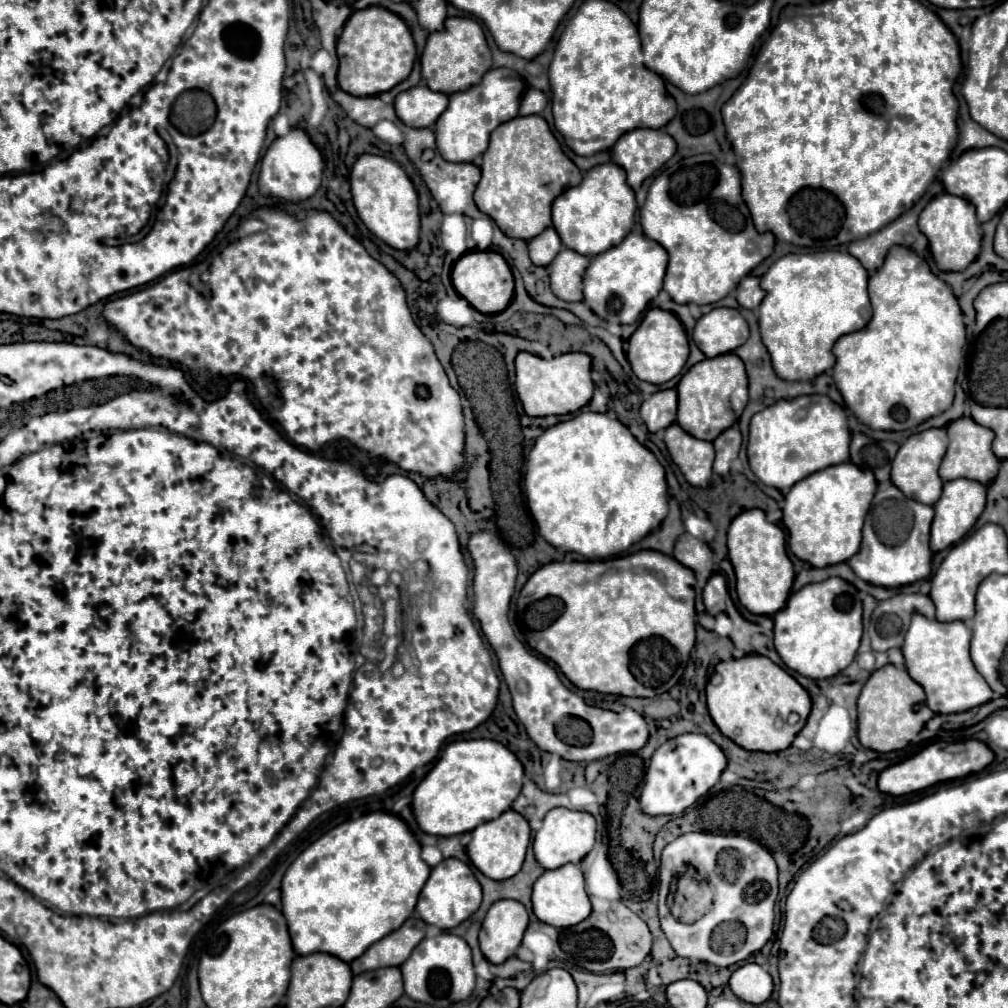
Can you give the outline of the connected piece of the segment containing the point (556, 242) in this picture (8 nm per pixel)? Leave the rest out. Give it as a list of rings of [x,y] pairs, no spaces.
[[[547,227],[541,235],[533,237],[527,245],[529,245],[531,261],[535,265],[543,265],[543,267],[547,267],[551,263],[551,259],[555,259],[555,255],[563,249],[563,243],[553,227]]]

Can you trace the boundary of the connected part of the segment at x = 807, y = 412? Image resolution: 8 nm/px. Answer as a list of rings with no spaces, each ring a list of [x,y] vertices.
[[[827,395],[781,399],[751,419],[747,441],[749,467],[765,485],[787,491],[815,471],[849,461],[849,439],[847,415]]]

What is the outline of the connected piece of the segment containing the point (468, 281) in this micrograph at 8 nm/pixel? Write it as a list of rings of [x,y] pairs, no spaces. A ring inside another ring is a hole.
[[[467,251],[451,271],[451,281],[457,293],[471,303],[479,313],[493,315],[503,311],[513,297],[513,273],[507,261],[495,251]]]

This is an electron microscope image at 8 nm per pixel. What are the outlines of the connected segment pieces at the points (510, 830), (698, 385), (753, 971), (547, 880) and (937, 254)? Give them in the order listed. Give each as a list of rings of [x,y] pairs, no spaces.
[[[507,809],[501,817],[479,825],[471,833],[471,843],[467,845],[467,855],[469,855],[471,863],[485,877],[489,877],[493,881],[503,881],[503,879],[509,879],[515,873],[519,873],[523,859],[525,859],[529,839],[531,839],[531,829],[529,829],[527,819],[523,819],[523,815],[519,815],[513,809]]]
[[[717,355],[693,365],[677,385],[679,411],[677,423],[693,437],[703,441],[713,441],[727,427],[735,425],[747,405],[747,373],[743,361],[733,355]]]
[[[745,963],[731,975],[729,987],[741,1001],[759,1005],[771,997],[773,979],[761,965]]]
[[[567,863],[559,869],[545,871],[533,885],[533,913],[537,915],[539,921],[553,925],[553,927],[573,927],[575,923],[581,923],[587,919],[591,913],[591,903],[585,893],[585,883],[583,883],[583,873],[579,865]]]
[[[949,193],[937,195],[919,215],[919,229],[929,239],[929,249],[935,265],[941,271],[963,271],[979,255],[981,227],[975,217],[975,207],[963,197]]]

